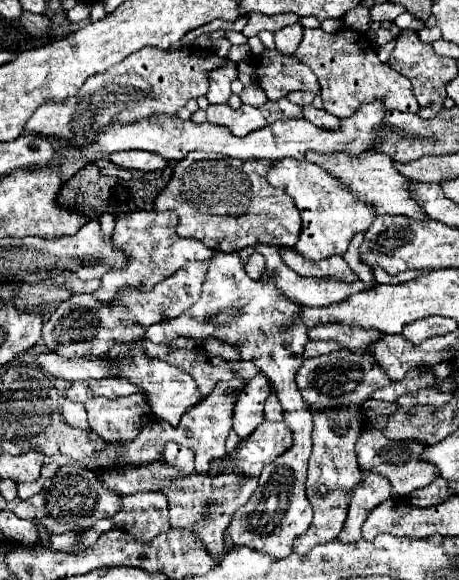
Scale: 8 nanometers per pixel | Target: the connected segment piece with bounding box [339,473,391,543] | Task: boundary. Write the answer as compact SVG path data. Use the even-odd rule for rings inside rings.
M363 473L363 483L355 489L355 495L349 503L347 521L339 533L339 541L355 543L361 539L361 527L367 519L369 511L375 509L379 503L391 497L391 485L385 477L375 473Z

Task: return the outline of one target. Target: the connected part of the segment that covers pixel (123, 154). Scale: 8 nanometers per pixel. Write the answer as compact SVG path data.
M117 151L111 153L109 159L123 169L137 169L137 171L157 171L167 167L167 159L149 151Z

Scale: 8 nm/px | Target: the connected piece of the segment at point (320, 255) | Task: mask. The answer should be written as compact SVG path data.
M305 159L277 161L267 173L267 181L275 187L283 187L283 191L291 195L291 199L295 201L303 227L297 245L291 249L307 257L309 261L321 261L333 255L345 255L351 237L359 231L367 231L367 227L375 219L375 211L369 205L355 199L345 185L335 181L319 165L313 165Z

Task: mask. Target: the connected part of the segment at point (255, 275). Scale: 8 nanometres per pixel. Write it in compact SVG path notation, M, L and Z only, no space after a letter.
M253 253L249 257L249 261L247 261L247 265L243 265L243 267L245 267L245 271L247 271L247 275L251 279L259 279L261 273L263 273L263 269L265 269L265 259L263 259L263 255Z

